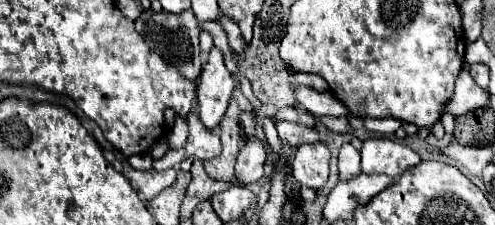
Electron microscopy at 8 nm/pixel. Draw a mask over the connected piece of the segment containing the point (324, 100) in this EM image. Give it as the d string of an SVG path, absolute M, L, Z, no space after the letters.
M297 85L297 87L293 89L293 93L295 93L297 103L299 103L305 111L309 111L311 115L315 115L315 117L321 117L321 115L333 115L333 117L349 115L347 107L345 107L331 91L319 93L319 91L313 91L313 89L309 89L309 87L299 87L299 85Z

